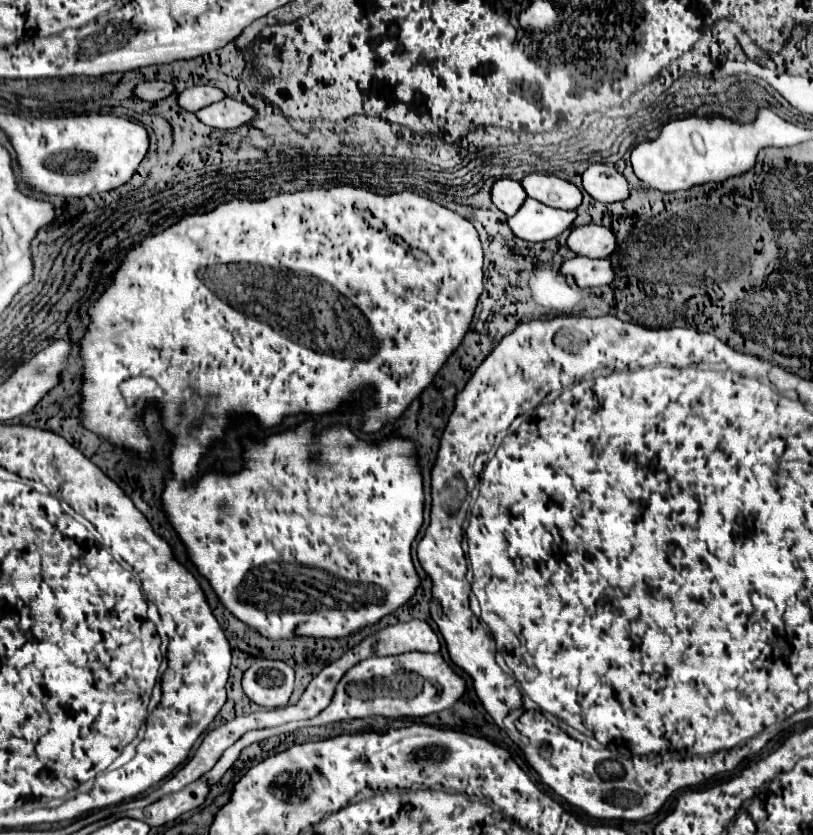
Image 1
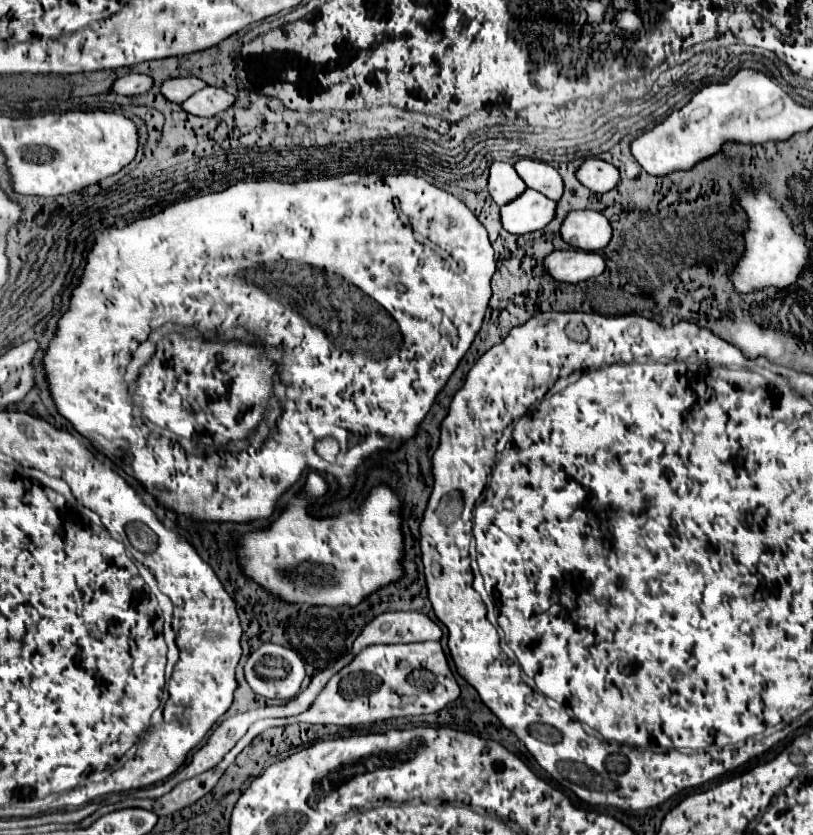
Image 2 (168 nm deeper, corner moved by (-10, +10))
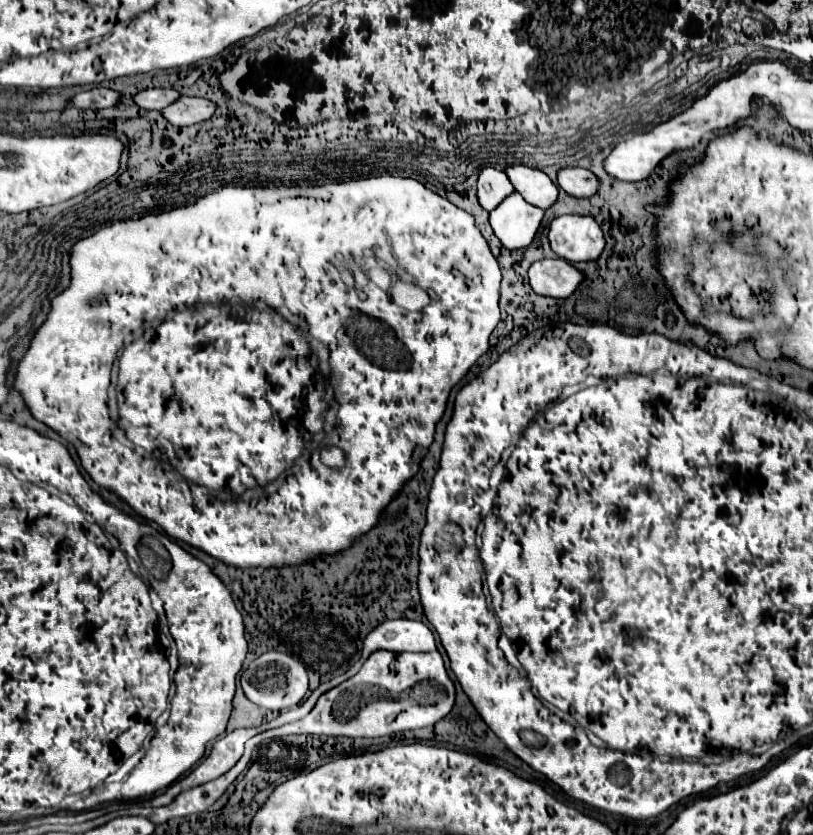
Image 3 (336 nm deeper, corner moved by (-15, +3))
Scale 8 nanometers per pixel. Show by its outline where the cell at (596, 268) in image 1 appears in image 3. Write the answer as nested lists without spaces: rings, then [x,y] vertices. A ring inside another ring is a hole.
[[[561,257],[541,259],[529,267],[529,285],[533,291],[555,299],[569,297],[583,283],[583,279],[585,273]]]

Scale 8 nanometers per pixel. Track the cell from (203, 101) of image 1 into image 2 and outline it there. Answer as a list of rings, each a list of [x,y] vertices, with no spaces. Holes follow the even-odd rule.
[[[172,78],[172,80],[164,80],[160,86],[160,92],[166,100],[170,102],[184,102],[186,98],[190,98],[194,92],[202,90],[206,84],[198,78]]]

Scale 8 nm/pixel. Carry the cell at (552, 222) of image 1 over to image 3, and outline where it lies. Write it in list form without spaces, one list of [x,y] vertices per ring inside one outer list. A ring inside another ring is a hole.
[[[519,193],[509,195],[497,209],[491,211],[491,227],[501,243],[513,251],[527,247],[541,227],[543,209],[529,205]]]

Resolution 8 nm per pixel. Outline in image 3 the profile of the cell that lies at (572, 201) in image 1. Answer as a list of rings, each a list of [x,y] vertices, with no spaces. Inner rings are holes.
[[[509,165],[505,167],[505,173],[527,203],[549,209],[557,201],[559,187],[549,179],[547,173],[527,165]]]

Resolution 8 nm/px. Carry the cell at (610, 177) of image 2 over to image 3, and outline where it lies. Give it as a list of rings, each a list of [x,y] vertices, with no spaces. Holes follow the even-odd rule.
[[[565,167],[559,171],[559,183],[573,197],[593,197],[599,189],[599,179],[589,169],[581,167]]]

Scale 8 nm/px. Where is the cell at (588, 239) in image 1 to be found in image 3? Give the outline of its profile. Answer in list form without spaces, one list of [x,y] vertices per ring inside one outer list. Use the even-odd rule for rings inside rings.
[[[561,215],[549,227],[551,249],[565,261],[593,261],[605,249],[603,229],[591,215]]]

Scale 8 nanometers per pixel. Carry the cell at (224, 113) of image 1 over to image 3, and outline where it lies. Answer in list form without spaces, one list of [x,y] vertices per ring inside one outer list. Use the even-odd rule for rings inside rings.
[[[179,97],[179,101],[175,101],[175,105],[169,105],[167,109],[163,109],[163,117],[179,127],[185,125],[195,125],[201,121],[207,121],[215,115],[217,111],[217,103],[203,99],[203,97]]]

